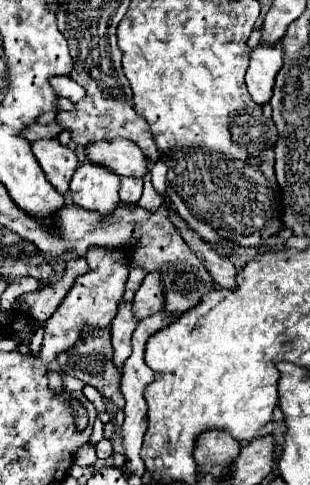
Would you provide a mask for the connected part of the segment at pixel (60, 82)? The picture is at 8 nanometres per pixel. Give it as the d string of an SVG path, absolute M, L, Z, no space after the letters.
M58 76L56 80L52 80L52 86L56 88L58 96L70 98L72 102L78 102L78 100L84 98L84 88L78 82L70 80L68 76Z

